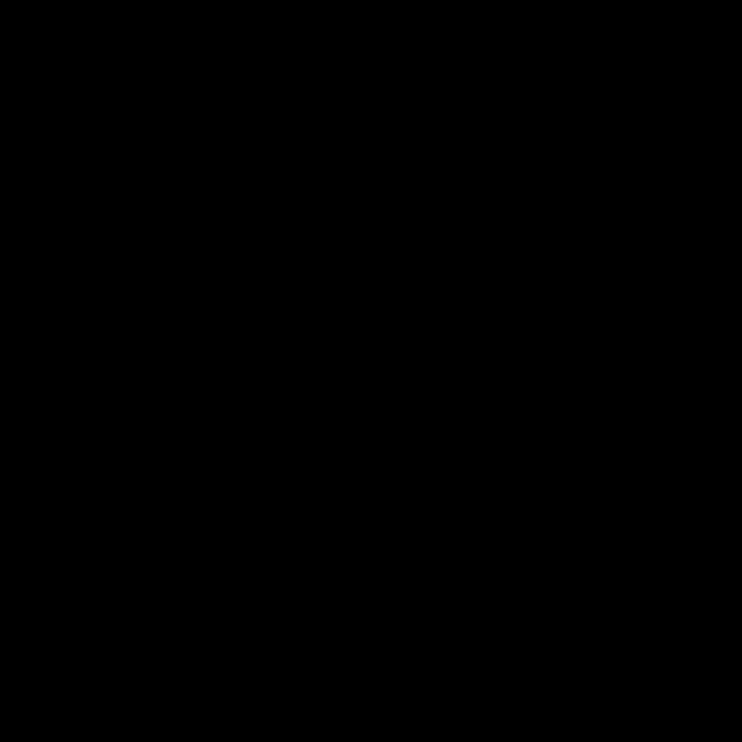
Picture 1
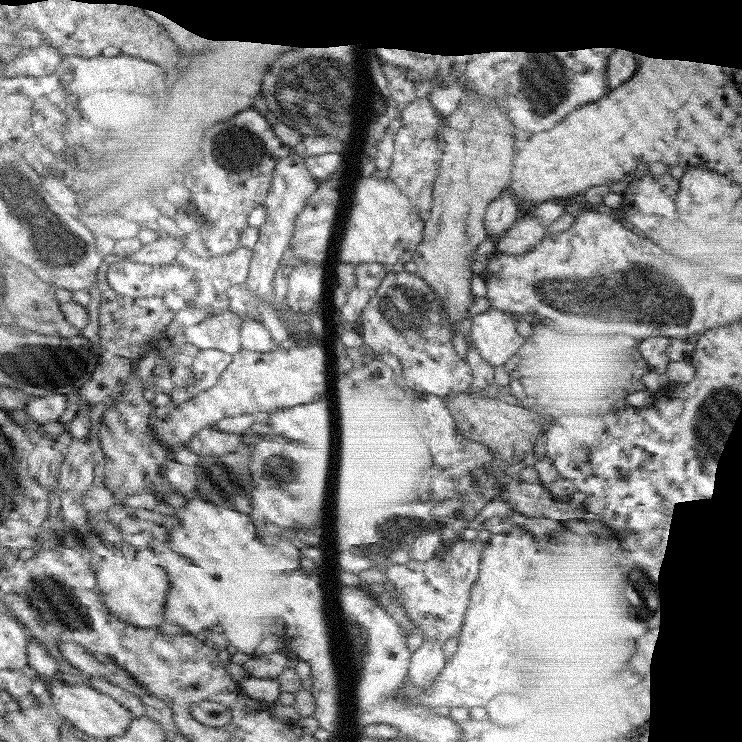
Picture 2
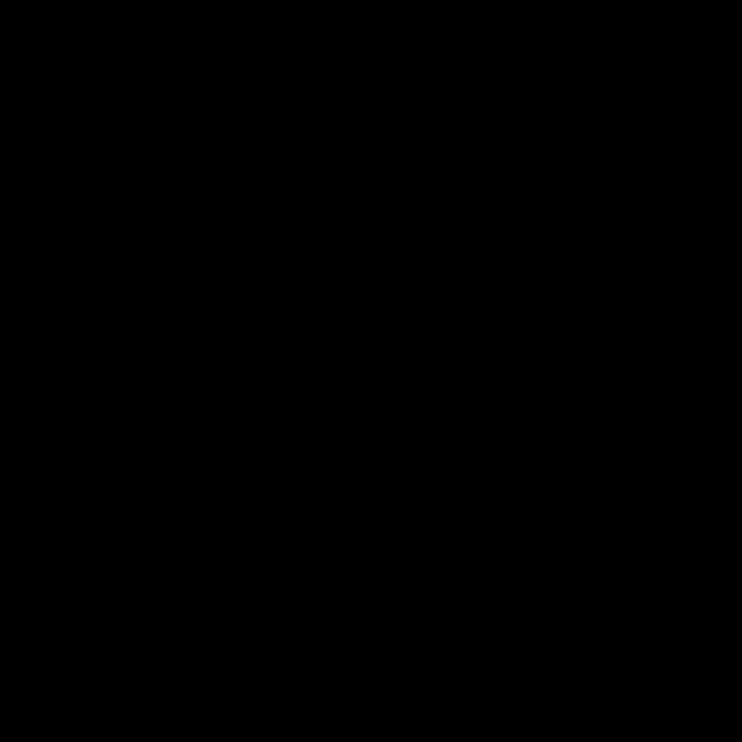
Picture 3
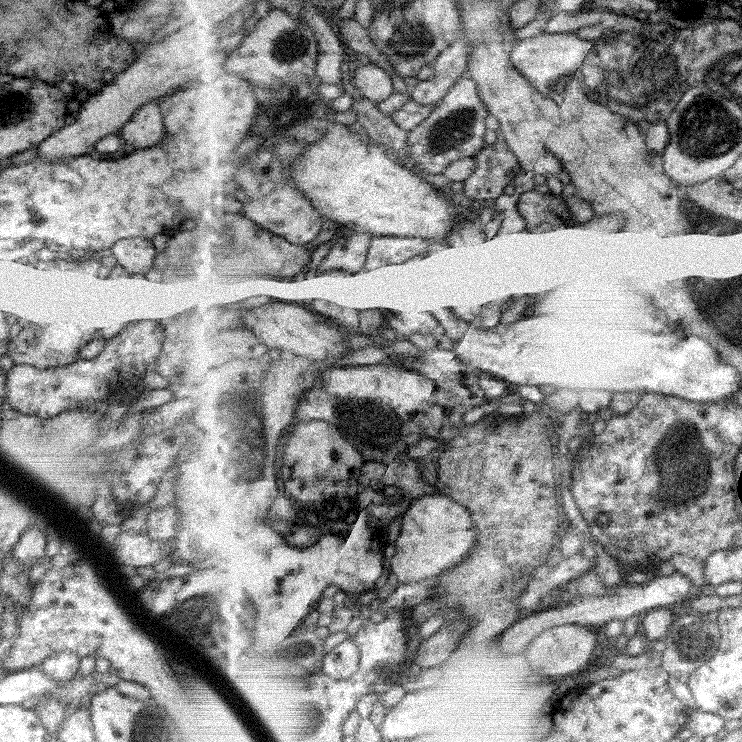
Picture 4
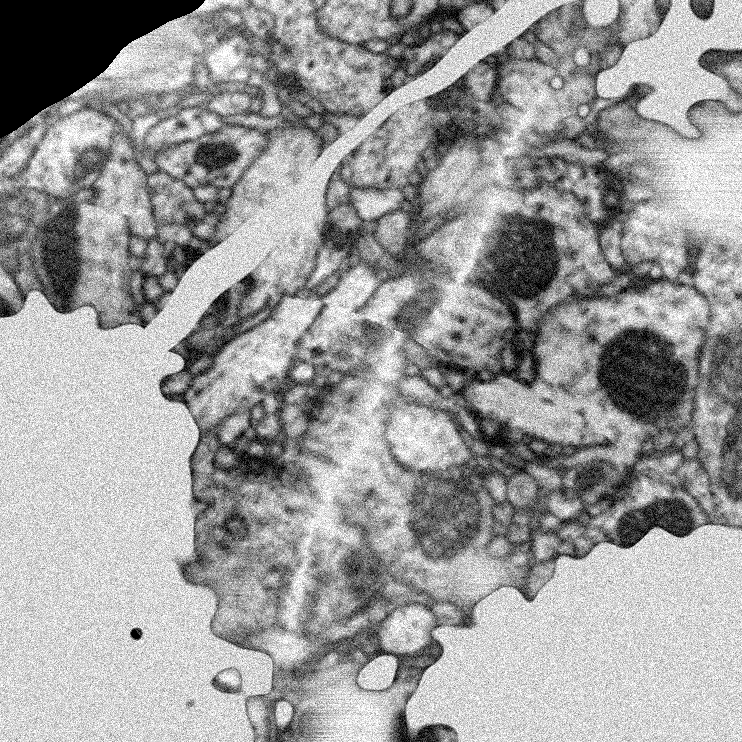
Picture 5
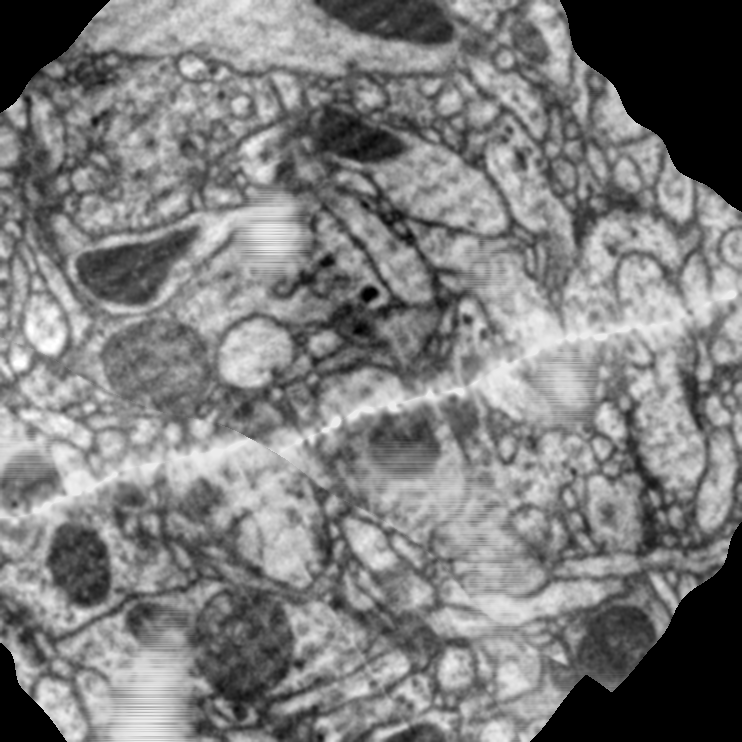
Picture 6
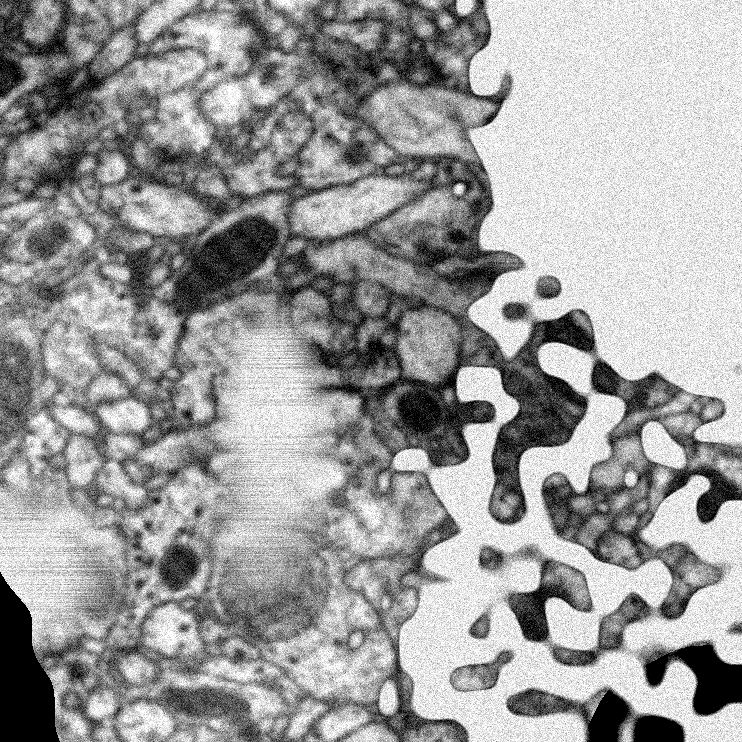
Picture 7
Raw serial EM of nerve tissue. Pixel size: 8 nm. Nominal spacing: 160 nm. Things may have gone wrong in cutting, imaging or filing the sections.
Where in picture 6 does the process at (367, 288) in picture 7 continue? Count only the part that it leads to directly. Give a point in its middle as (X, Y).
(321, 340)

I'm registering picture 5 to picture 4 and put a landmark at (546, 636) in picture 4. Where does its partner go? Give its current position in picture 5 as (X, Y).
(403, 612)

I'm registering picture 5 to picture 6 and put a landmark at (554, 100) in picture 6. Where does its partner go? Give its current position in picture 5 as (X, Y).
(162, 119)

